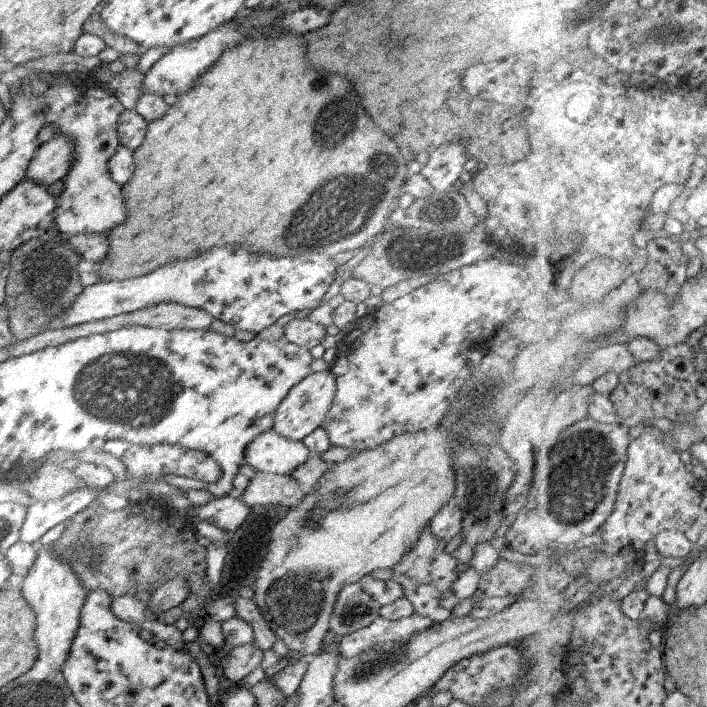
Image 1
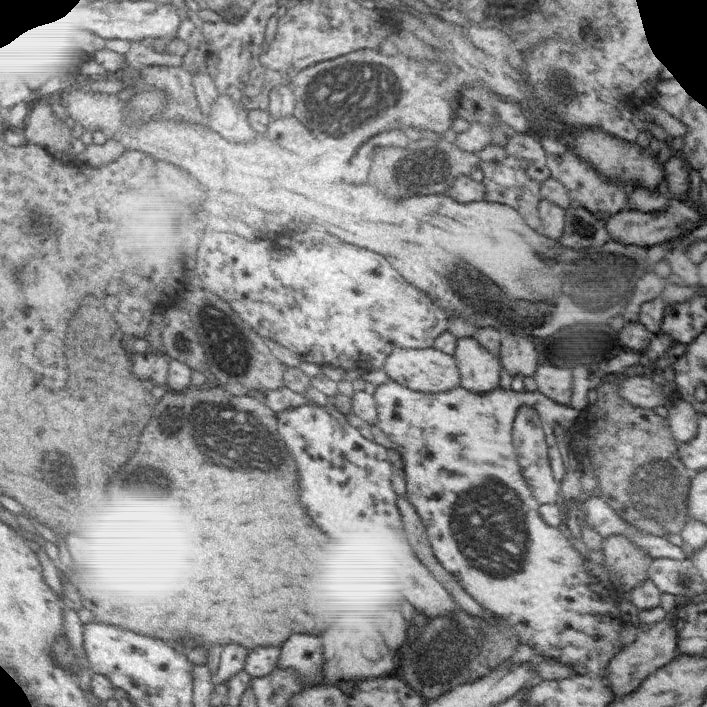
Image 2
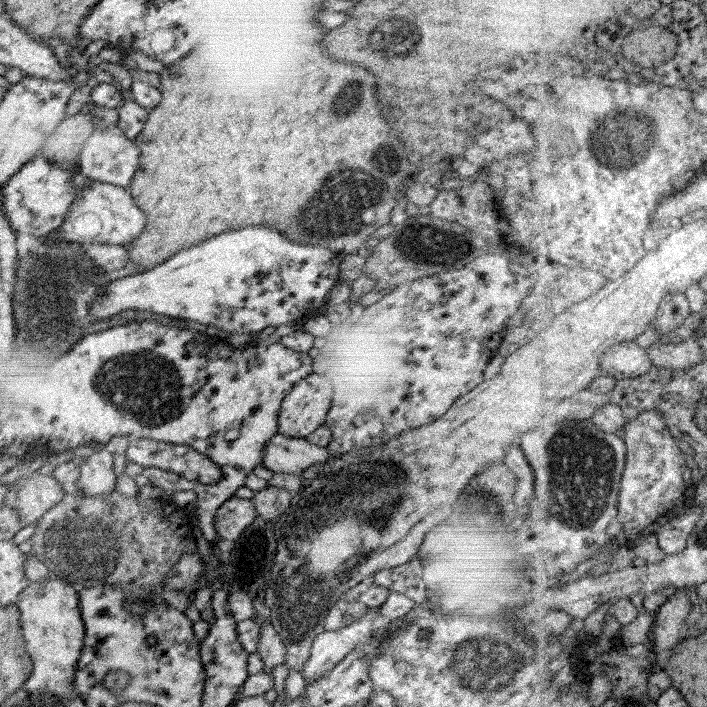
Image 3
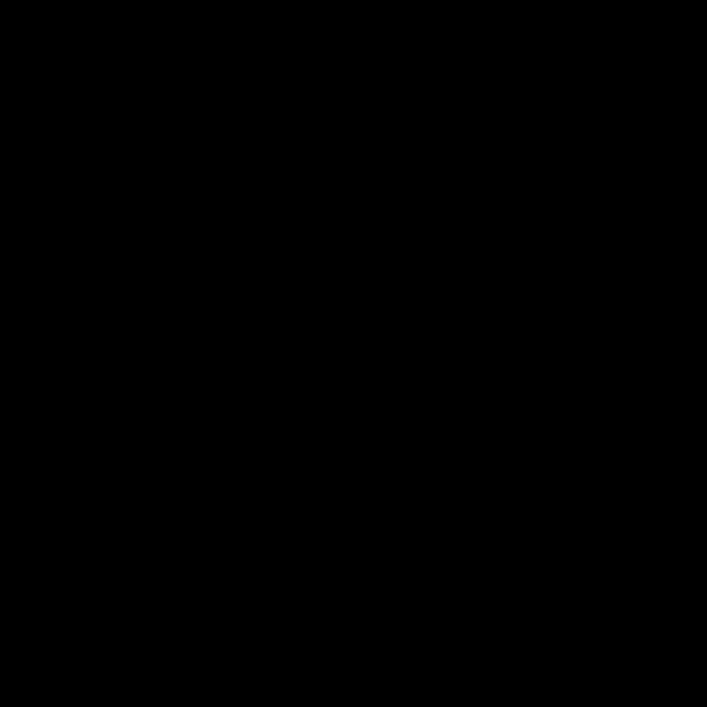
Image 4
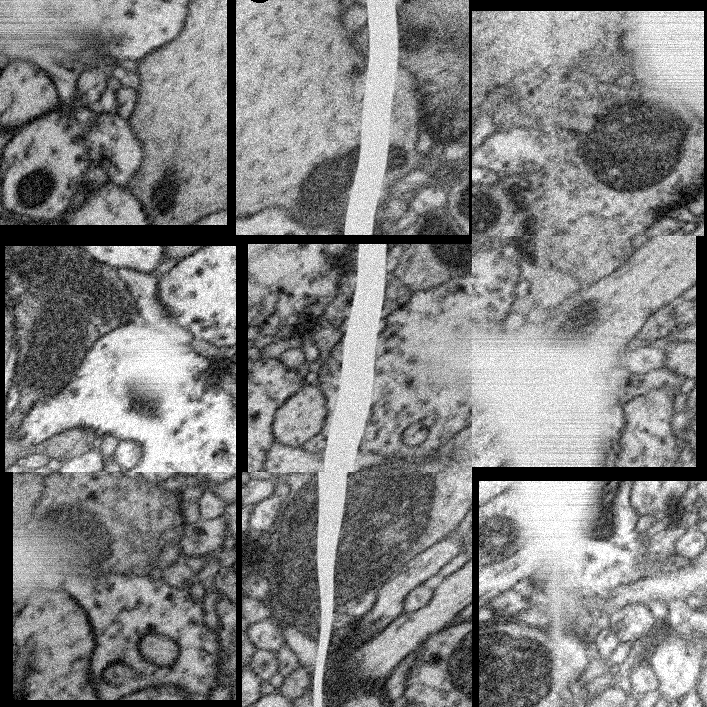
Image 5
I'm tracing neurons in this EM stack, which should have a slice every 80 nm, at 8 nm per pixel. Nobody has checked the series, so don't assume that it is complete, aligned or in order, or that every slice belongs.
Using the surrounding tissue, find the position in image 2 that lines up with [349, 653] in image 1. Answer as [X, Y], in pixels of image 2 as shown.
[617, 211]

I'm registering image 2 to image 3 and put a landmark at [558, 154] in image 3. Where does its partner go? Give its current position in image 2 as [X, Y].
[79, 273]

